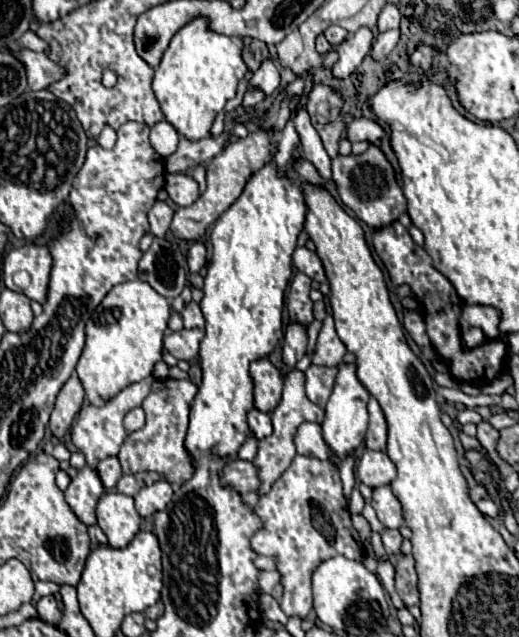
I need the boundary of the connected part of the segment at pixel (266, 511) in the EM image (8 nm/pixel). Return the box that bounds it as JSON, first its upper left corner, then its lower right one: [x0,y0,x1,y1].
[250,456,364,618]

